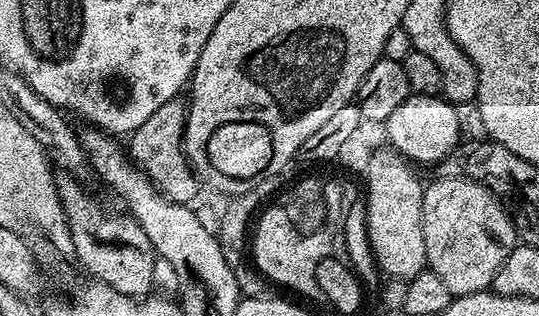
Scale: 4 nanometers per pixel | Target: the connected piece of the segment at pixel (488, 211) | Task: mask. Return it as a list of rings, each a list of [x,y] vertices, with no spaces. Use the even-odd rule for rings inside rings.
[[[440,177],[433,182],[426,185],[422,200],[422,229],[425,232],[428,269],[437,274],[445,286],[449,286],[452,297],[484,292],[494,283],[497,270],[517,243],[516,225],[490,189],[476,185],[472,180]]]

